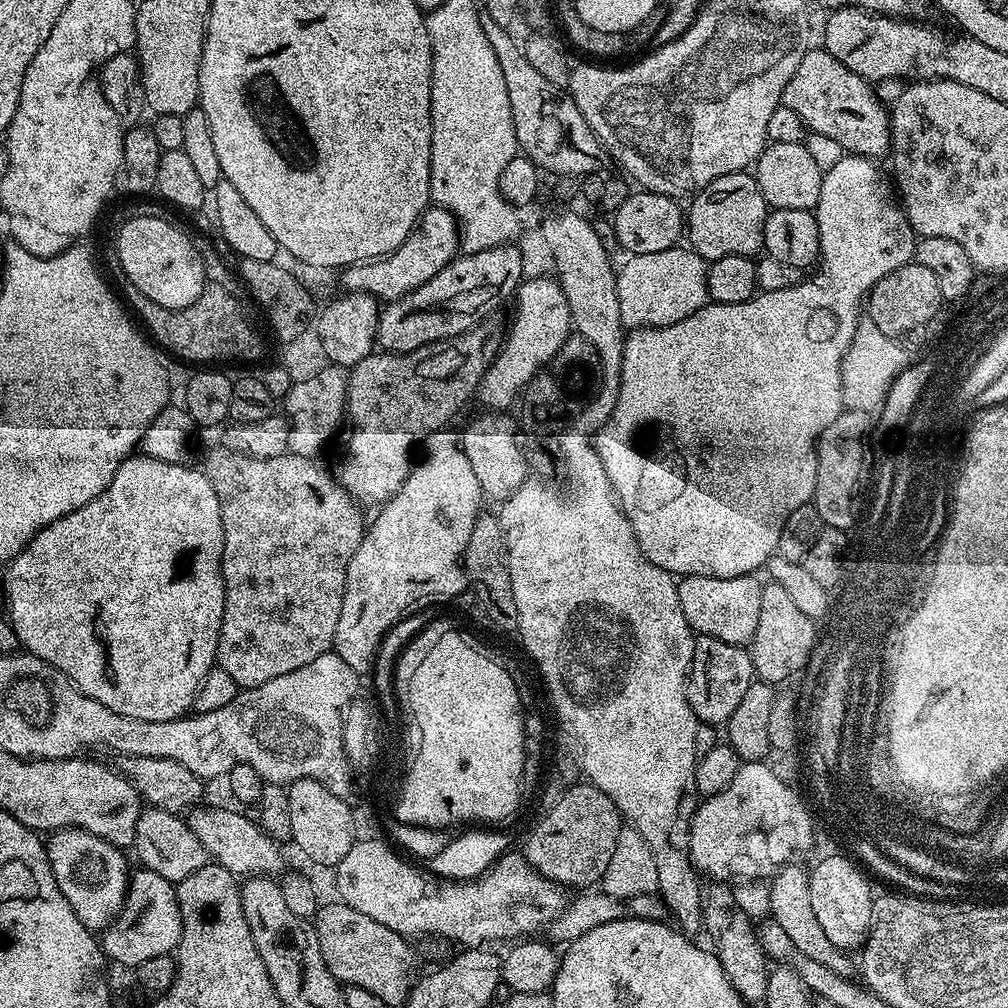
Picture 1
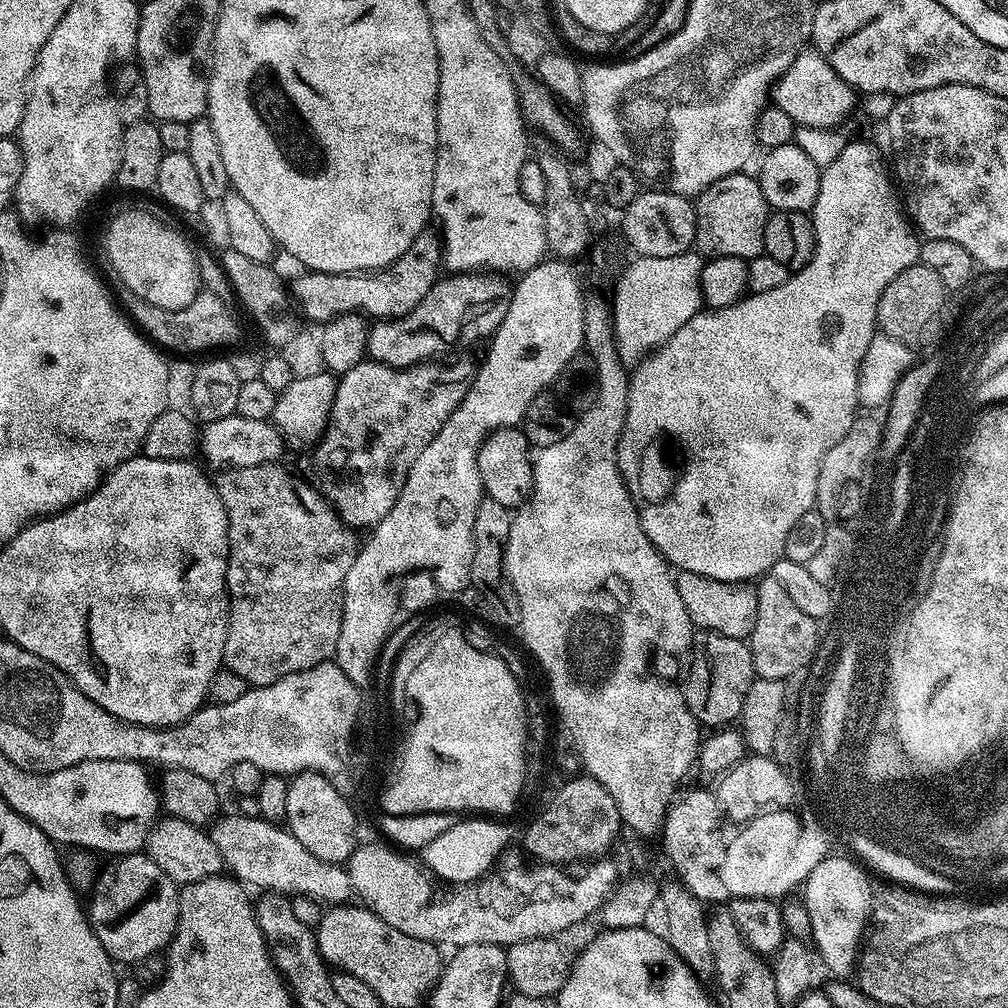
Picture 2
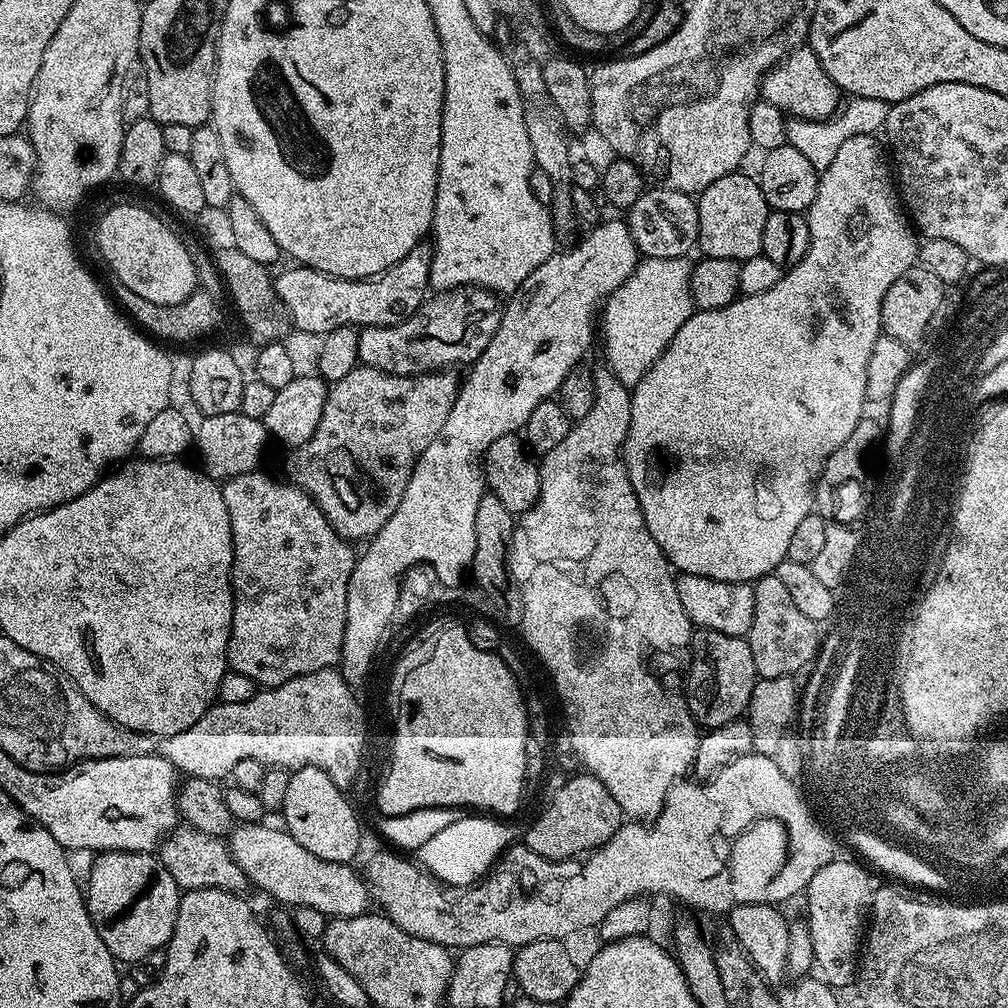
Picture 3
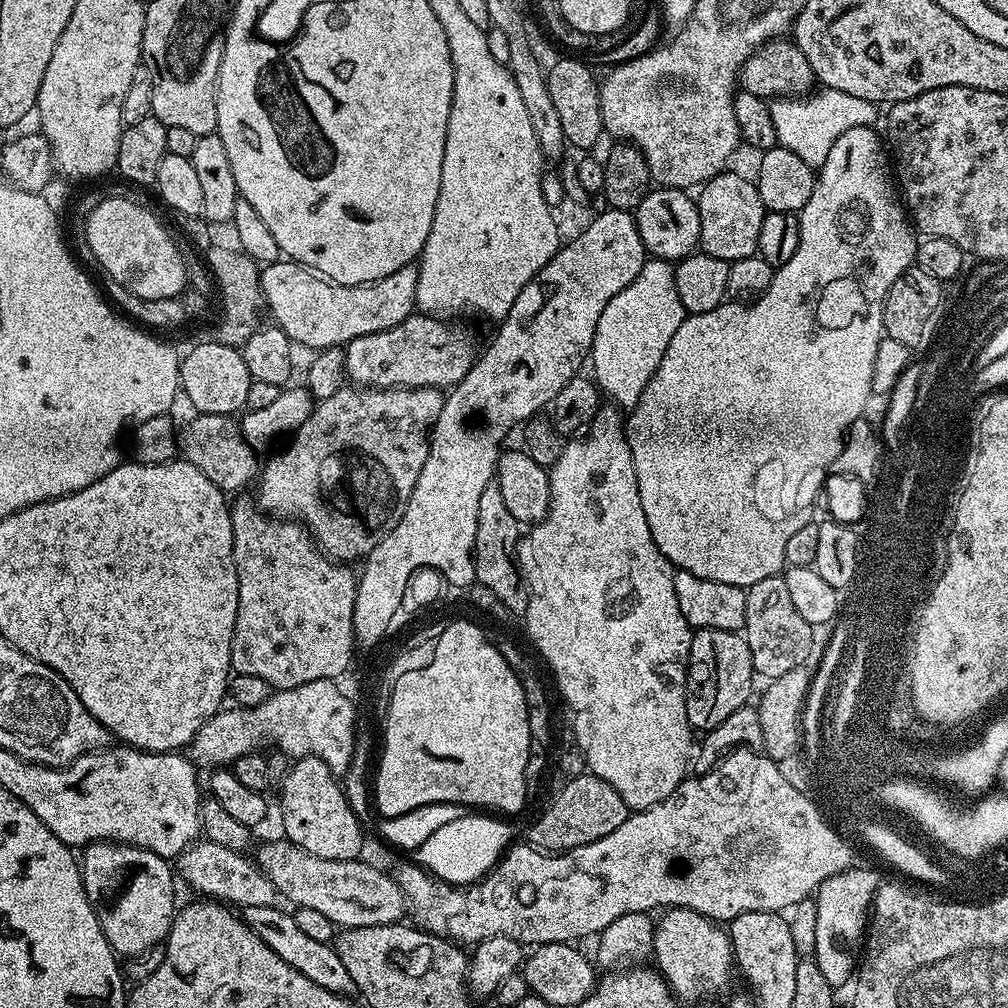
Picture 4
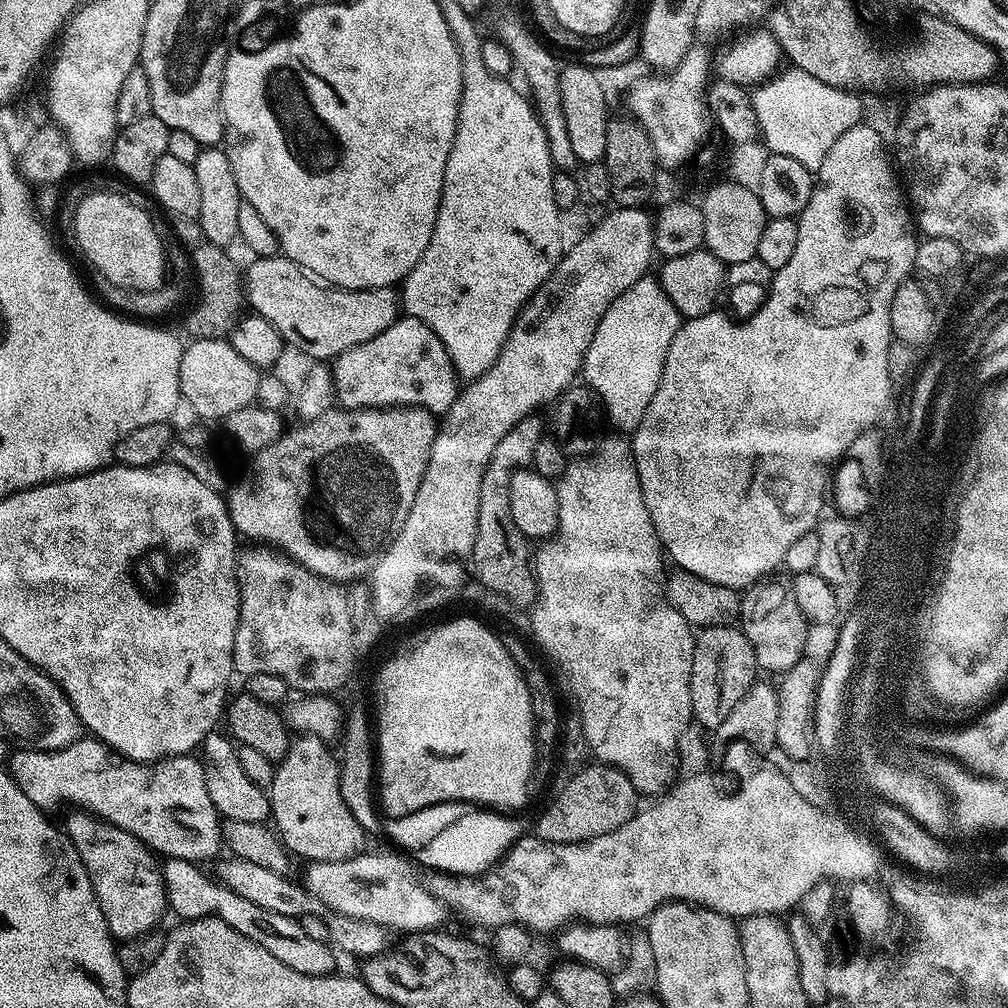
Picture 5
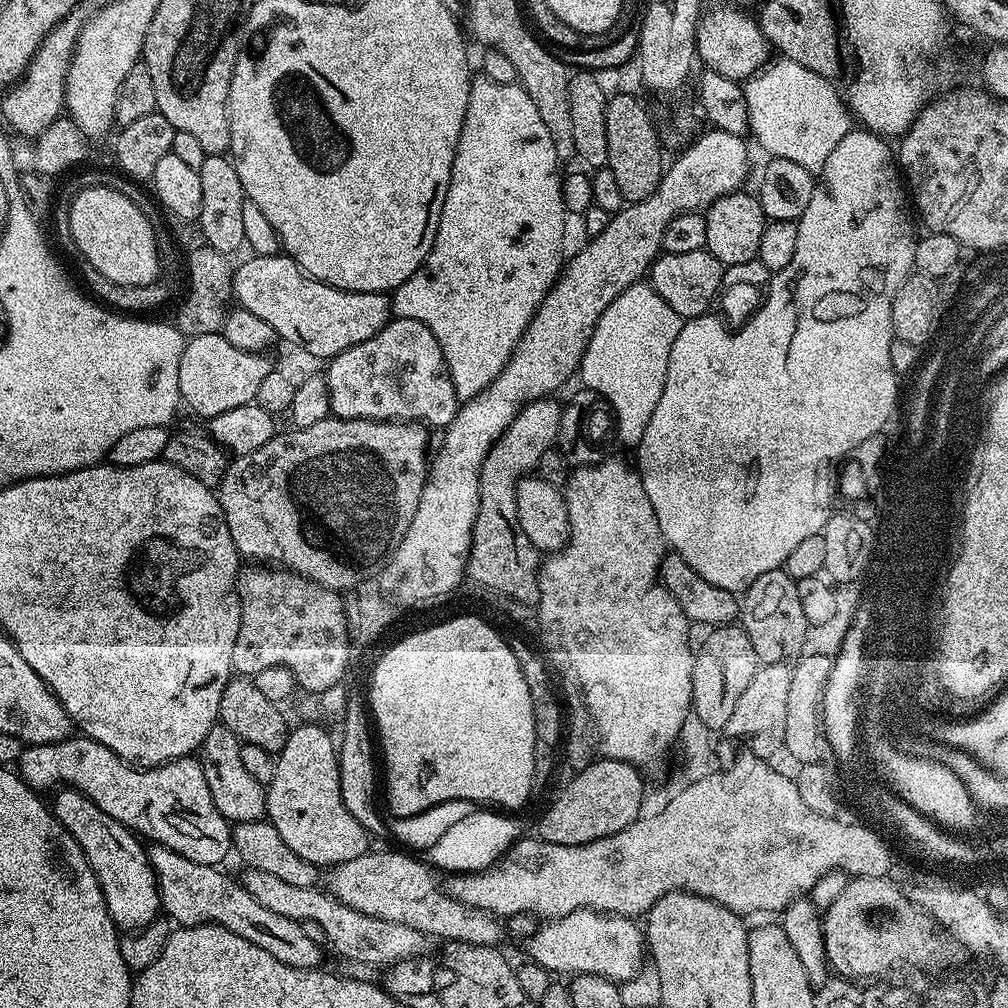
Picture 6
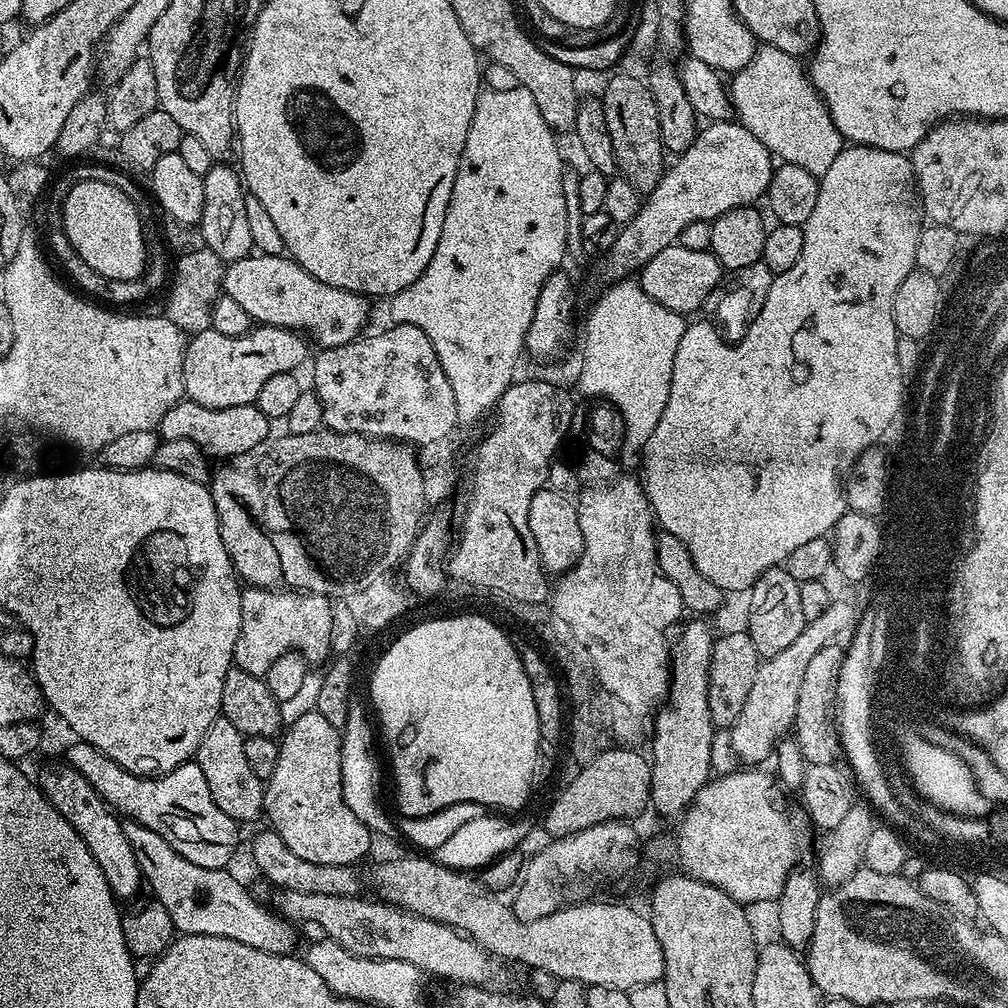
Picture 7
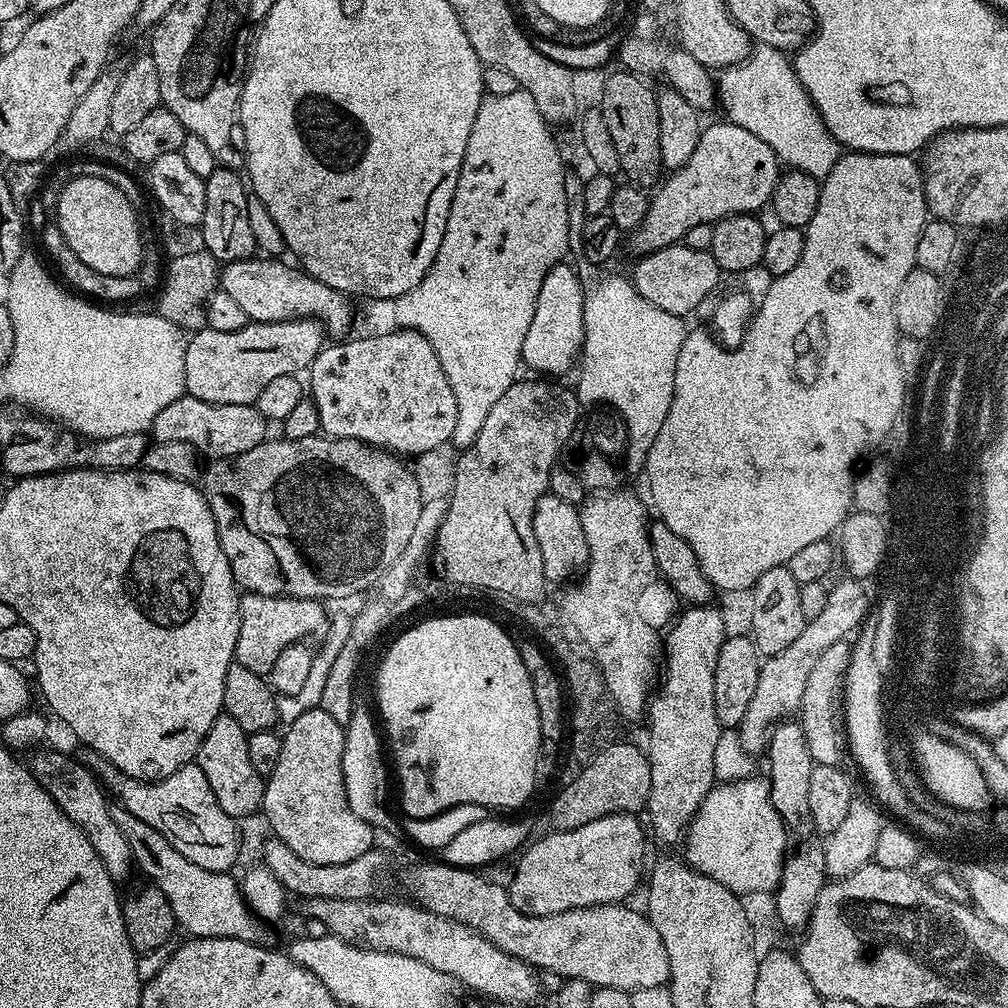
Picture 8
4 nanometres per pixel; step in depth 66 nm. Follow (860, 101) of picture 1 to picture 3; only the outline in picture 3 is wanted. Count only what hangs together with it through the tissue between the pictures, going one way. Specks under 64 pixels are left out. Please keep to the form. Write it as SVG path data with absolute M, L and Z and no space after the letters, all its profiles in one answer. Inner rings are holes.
M807 46L795 48L786 59L765 74L760 82L759 95L798 120L827 120L836 115L842 104L840 87L832 81L830 74L826 74L826 70L822 70L822 62L818 62L814 50Z

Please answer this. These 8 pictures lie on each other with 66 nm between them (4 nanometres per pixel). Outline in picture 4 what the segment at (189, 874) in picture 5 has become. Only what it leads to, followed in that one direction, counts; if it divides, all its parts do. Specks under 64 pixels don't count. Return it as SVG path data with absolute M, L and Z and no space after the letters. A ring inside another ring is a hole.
M250 906L243 909L242 919L286 966L294 966L298 974L306 974L310 982L315 982L317 986L322 986L322 990L330 990L339 996L351 997L356 992L354 978L350 978L350 973L346 971L346 966L342 963L342 958L338 958L335 947L326 942L313 942L306 934L302 934L302 929L298 927L298 922L294 922L292 912L283 912L280 906Z

